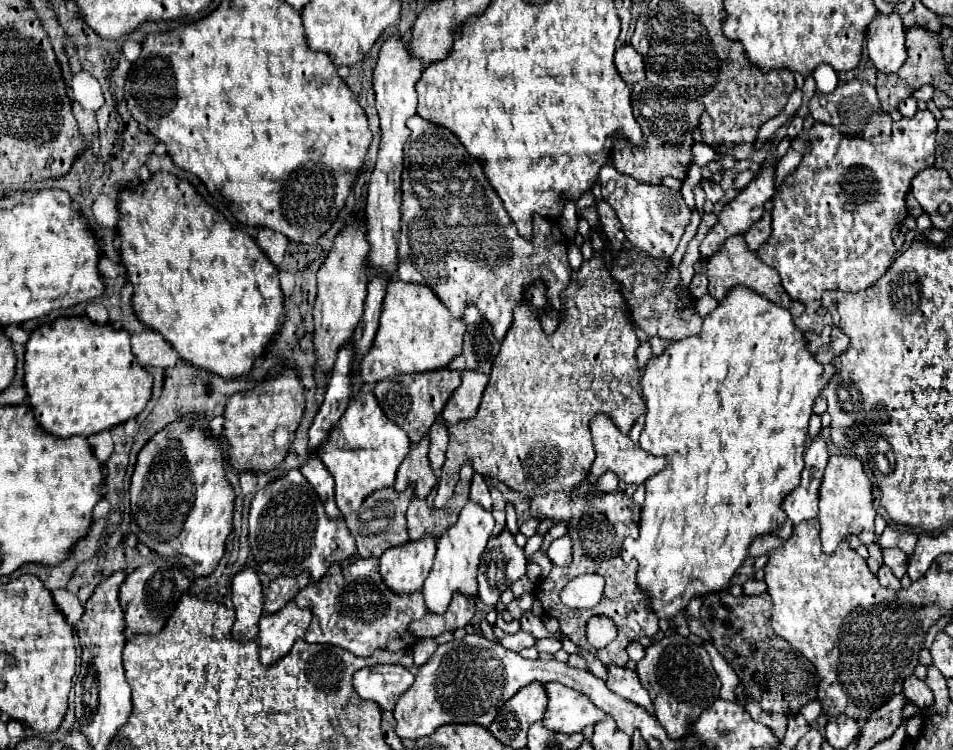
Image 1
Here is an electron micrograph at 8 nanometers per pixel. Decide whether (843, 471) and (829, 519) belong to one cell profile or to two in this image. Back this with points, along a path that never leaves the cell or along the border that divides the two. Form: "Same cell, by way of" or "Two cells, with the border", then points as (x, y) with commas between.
Same cell, by way of (840, 498)

